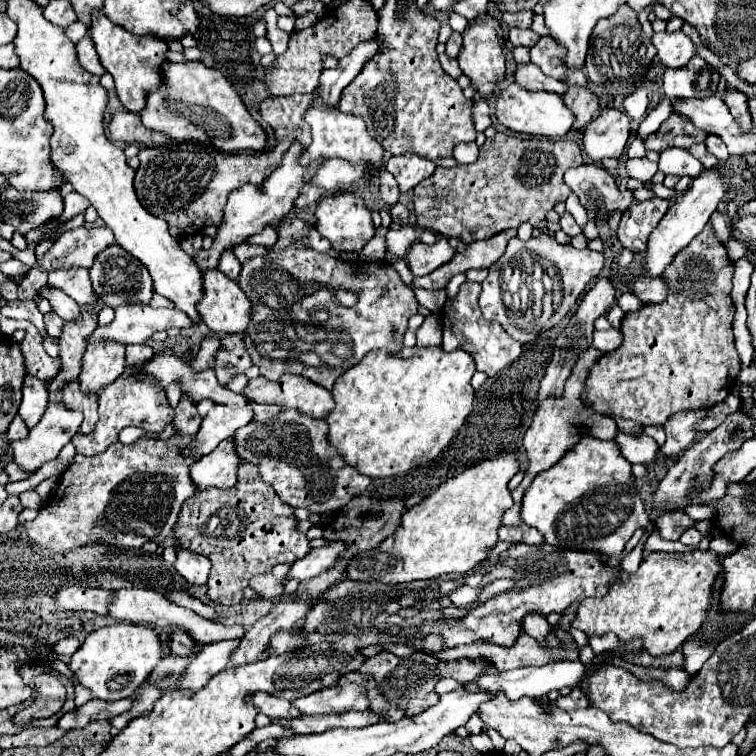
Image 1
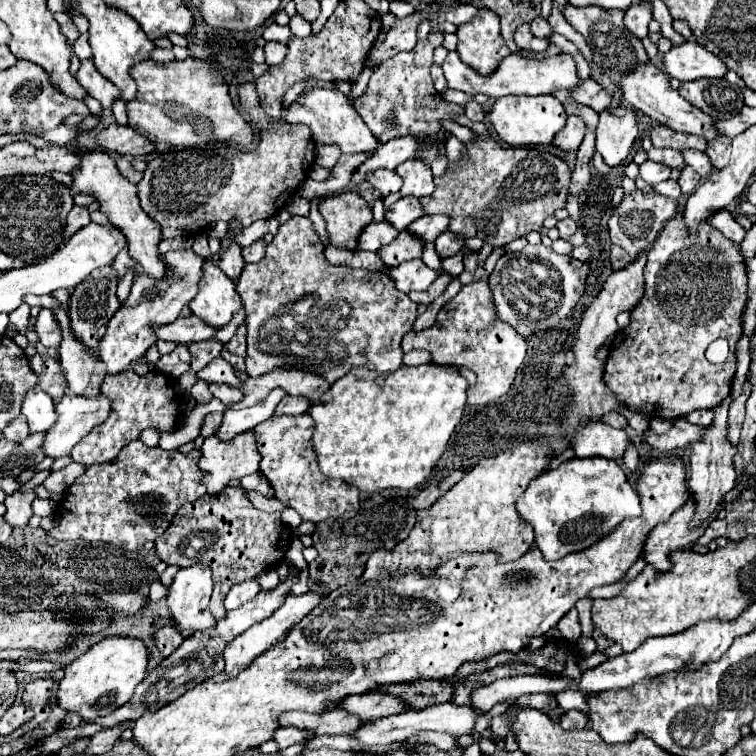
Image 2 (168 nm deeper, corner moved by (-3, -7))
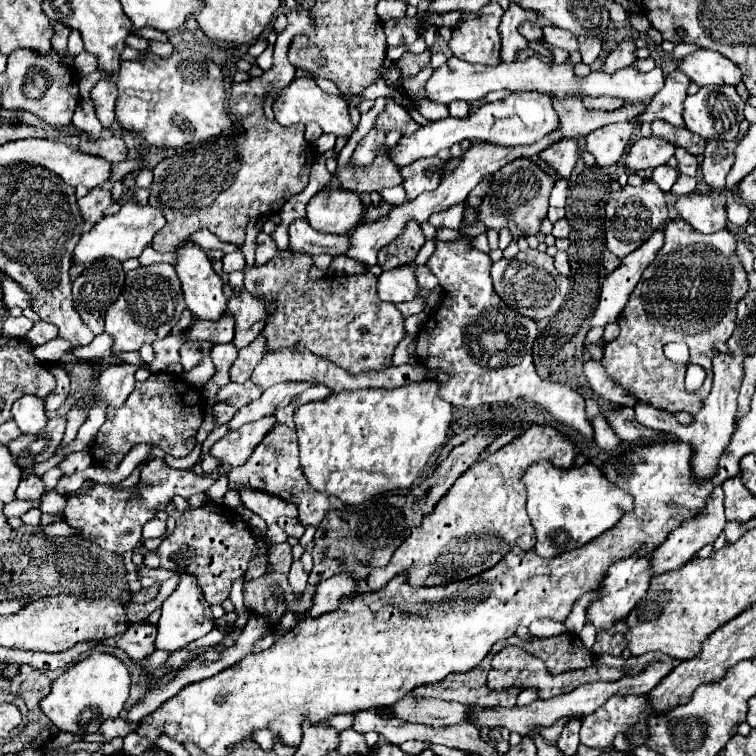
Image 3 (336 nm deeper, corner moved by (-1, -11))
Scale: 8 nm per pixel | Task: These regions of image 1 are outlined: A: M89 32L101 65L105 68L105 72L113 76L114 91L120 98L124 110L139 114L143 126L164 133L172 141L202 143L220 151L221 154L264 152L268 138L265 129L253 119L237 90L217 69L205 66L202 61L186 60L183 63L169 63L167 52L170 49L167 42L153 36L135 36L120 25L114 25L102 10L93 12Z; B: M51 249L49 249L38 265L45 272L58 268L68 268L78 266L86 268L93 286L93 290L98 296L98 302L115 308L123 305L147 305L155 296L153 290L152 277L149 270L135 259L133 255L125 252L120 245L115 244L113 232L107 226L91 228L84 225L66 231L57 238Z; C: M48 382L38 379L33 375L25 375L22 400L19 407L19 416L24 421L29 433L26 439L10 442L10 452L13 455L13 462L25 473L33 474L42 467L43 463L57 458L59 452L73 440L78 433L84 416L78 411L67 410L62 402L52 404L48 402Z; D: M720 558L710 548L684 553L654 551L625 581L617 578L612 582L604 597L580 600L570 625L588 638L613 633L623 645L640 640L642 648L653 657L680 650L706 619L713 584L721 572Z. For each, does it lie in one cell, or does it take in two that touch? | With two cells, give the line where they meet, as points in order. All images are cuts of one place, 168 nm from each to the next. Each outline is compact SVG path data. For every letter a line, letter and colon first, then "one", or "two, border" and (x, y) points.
A: two, border (168, 62), (165, 62), (160, 67), (163, 83), (146, 98), (146, 103), (139, 113)
B: two, border (114, 244), (109, 244), (103, 248), (93, 258), (88, 270)
C: two, border (49, 403), (39, 420), (29, 428)
D: one

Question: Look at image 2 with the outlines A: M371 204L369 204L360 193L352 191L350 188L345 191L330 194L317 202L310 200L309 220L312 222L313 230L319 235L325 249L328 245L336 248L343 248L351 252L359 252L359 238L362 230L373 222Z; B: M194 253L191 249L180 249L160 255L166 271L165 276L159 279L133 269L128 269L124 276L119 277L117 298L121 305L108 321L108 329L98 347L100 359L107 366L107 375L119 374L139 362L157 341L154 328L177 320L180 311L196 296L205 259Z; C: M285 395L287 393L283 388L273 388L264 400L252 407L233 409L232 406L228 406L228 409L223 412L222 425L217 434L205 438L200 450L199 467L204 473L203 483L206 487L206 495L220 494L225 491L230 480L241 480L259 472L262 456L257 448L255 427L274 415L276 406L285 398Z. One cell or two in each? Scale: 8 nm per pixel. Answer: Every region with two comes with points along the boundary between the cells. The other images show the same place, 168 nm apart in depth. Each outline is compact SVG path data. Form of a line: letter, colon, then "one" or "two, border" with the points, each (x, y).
A: two, border (318, 202), (317, 208), (325, 222), (328, 242), (330, 244)
B: two, border (136, 272), (128, 295), (122, 303)
C: two, border (254, 429), (246, 429), (226, 440), (215, 436)

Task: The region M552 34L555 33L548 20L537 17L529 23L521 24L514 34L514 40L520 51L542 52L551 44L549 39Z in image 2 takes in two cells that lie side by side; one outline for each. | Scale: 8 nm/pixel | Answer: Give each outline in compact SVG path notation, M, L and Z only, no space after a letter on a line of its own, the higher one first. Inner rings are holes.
M537 17L536 19L532 19L529 24L536 37L550 39L552 34L555 34L546 18Z
M529 23L521 24L521 26L517 28L514 34L514 40L518 48L520 48L520 51L525 49L534 52L542 52L551 44L549 39L536 37Z

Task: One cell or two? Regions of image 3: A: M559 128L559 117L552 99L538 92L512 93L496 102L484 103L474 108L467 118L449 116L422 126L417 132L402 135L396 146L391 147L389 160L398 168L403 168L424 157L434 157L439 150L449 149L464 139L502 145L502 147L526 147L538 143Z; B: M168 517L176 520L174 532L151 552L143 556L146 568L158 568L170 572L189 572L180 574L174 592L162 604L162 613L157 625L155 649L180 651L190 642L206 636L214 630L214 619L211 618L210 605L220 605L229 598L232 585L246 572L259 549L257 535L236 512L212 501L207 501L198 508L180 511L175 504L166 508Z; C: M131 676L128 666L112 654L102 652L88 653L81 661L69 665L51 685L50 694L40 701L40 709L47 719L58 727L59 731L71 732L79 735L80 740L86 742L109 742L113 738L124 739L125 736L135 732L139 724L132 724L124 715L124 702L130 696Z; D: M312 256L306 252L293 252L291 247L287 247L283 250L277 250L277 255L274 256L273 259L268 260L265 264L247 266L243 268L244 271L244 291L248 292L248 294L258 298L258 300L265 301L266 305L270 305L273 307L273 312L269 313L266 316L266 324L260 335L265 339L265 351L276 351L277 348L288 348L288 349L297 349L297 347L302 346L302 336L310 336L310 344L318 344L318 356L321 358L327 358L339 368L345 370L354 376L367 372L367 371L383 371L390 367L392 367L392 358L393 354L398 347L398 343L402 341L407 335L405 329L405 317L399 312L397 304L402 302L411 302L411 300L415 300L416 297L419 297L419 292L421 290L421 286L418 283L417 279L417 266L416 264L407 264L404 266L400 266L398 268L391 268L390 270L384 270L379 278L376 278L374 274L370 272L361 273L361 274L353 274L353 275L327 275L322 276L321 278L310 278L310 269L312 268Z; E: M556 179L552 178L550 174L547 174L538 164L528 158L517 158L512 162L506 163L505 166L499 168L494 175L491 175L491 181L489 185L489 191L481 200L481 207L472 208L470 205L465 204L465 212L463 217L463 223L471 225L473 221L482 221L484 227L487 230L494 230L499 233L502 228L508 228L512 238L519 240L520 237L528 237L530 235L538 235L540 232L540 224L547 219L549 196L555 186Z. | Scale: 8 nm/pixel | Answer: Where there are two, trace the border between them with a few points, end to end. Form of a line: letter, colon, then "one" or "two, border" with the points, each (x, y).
A: one
B: two, border (189, 573), (197, 577), (202, 594), (211, 604)
C: two, border (123, 714), (116, 718), (106, 719), (95, 732), (82, 732), (79, 735)
D: two, border (377, 278), (376, 291), (378, 297), (396, 305)
E: one

